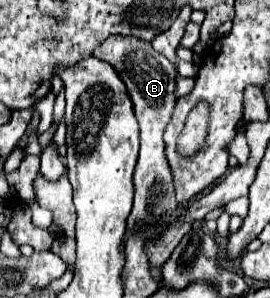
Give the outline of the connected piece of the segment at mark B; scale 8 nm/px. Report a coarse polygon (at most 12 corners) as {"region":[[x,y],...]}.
{"region":[[111,35],[95,57],[111,61],[141,127],[137,221],[177,209],[163,133],[175,109],[177,67],[133,35]]}

